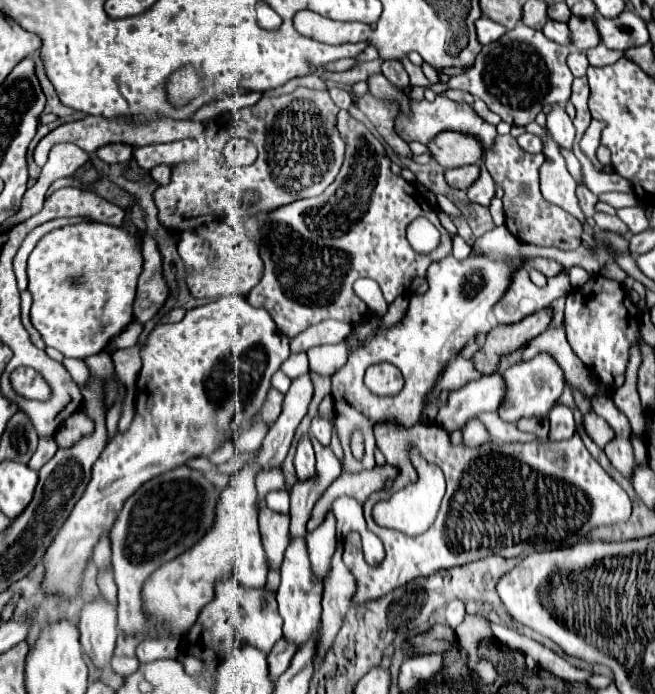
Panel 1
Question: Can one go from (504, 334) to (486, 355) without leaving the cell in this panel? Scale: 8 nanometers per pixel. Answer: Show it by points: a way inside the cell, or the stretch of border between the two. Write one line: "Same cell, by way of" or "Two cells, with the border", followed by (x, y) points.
Same cell, by way of (496, 344)

